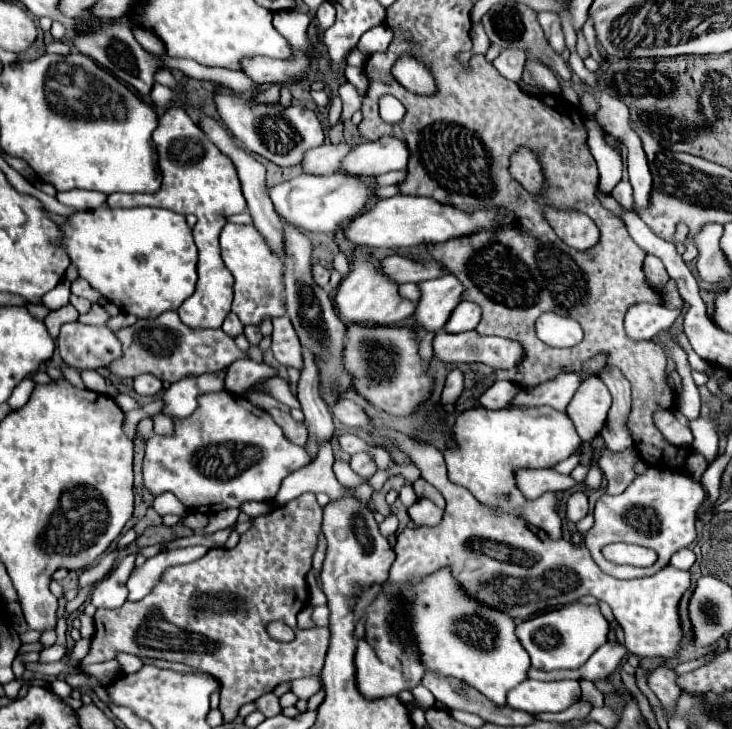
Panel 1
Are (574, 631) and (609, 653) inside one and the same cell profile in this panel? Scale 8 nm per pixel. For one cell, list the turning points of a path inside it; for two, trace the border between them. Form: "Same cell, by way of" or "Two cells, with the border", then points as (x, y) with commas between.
Two cells, with the border (531, 666), (543, 671), (577, 670), (585, 665), (592, 657), (592, 654), (595, 654), (596, 650), (608, 641)

